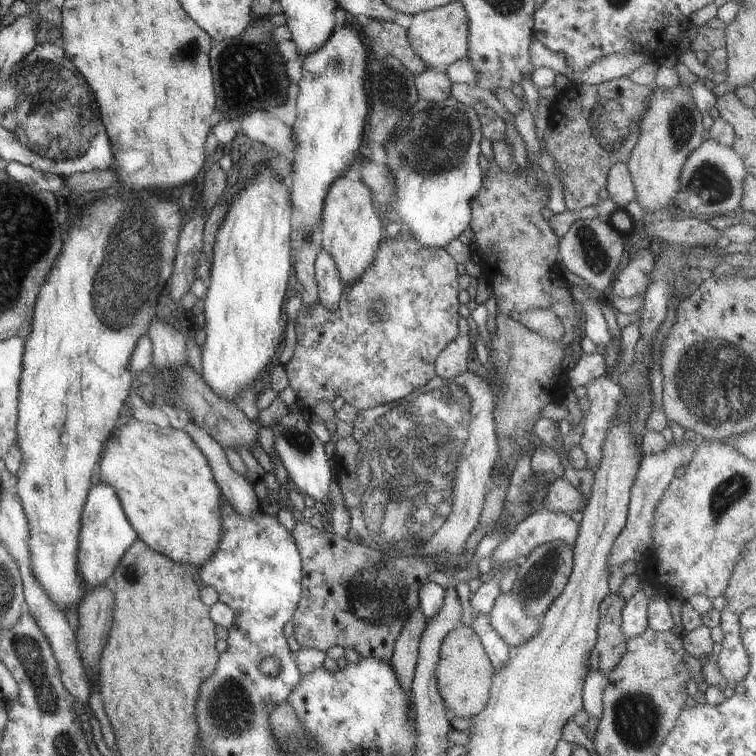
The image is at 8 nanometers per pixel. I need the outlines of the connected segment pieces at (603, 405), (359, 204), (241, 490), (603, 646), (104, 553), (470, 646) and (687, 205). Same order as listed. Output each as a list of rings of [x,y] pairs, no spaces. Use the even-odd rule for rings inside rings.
[[[607,375],[590,380],[584,387],[590,406],[584,412],[579,445],[586,456],[586,467],[591,467],[594,472],[600,463],[602,442],[612,418],[616,415],[622,392],[620,386],[613,383]]]
[[[341,175],[331,182],[322,200],[320,248],[331,255],[343,287],[358,280],[365,267],[373,260],[375,249],[383,236],[373,196],[370,188],[360,180],[353,181]]]
[[[191,420],[182,429],[203,453],[220,494],[225,496],[234,510],[242,515],[250,515],[253,509],[259,508],[252,485],[229,467],[222,446]]]
[[[607,593],[600,602],[599,620],[596,626],[596,641],[588,656],[589,671],[603,671],[605,674],[623,656],[626,636],[622,633],[622,597]]]
[[[100,481],[88,490],[80,517],[76,563],[78,576],[84,585],[82,590],[87,594],[111,578],[118,560],[123,556],[125,549],[137,539],[137,536],[122,511],[114,488]]]
[[[459,625],[445,635],[438,653],[434,675],[443,704],[457,717],[473,718],[486,705],[495,672],[484,646],[471,626]]]
[[[711,137],[702,141],[685,157],[678,172],[678,191],[675,206],[692,216],[708,219],[715,215],[725,216],[740,206],[742,180],[745,176],[741,157],[729,145],[719,144]]]

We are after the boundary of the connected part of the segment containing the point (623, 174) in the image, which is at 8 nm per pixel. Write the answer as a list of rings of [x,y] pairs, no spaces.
[[[620,160],[609,167],[605,176],[605,187],[609,195],[608,198],[617,204],[617,209],[623,210],[628,202],[636,198],[627,165]]]

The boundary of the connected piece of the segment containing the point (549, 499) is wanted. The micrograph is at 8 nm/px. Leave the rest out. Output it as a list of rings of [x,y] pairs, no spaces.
[[[556,478],[546,488],[542,498],[542,508],[569,515],[572,512],[583,510],[586,500],[565,478]]]

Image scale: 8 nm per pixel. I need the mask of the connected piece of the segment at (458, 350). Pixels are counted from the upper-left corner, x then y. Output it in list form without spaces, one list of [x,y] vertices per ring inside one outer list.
[[[457,335],[450,340],[441,352],[437,353],[434,360],[434,374],[442,379],[450,379],[465,371],[465,362],[469,354],[469,344],[467,335]]]

